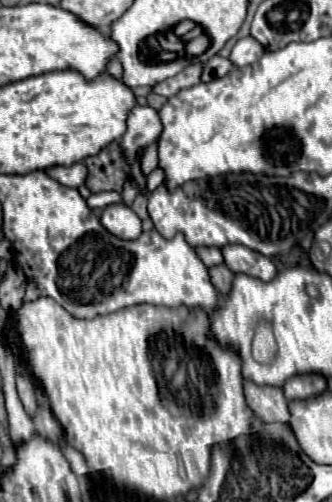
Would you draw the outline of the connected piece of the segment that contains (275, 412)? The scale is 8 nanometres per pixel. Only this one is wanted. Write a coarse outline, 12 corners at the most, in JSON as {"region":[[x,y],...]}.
{"region":[[244,380],[248,406],[262,422],[288,422],[282,388]]}

